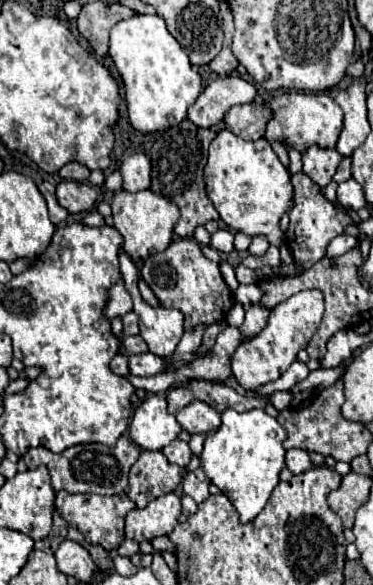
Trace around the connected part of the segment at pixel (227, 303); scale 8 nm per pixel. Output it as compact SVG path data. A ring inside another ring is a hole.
M179 238L171 242L167 250L147 258L141 266L141 276L155 292L161 306L177 308L183 312L187 330L199 322L213 324L223 320L233 306L233 294L219 272L219 264L207 260L201 252L201 246L197 246L193 238Z

